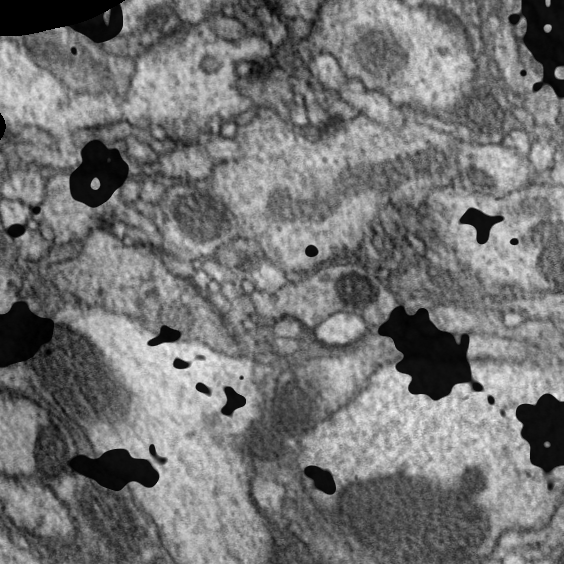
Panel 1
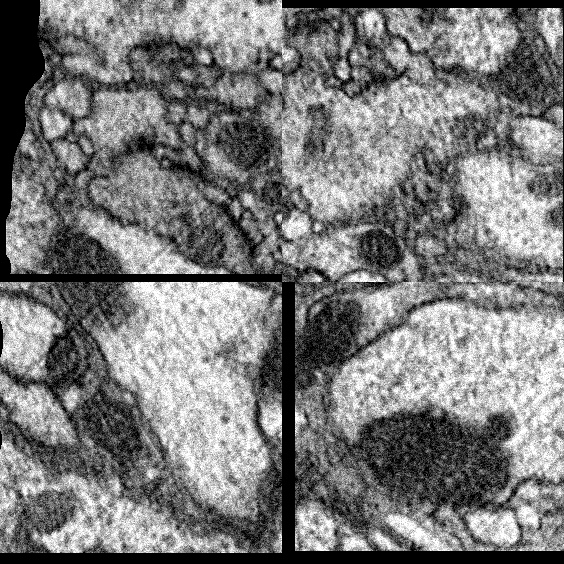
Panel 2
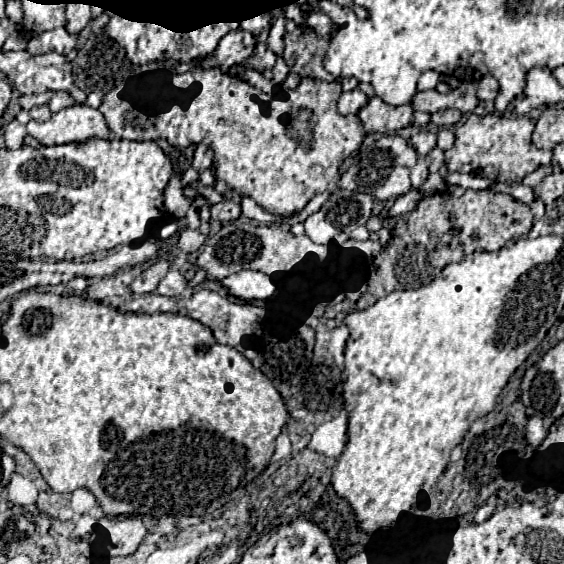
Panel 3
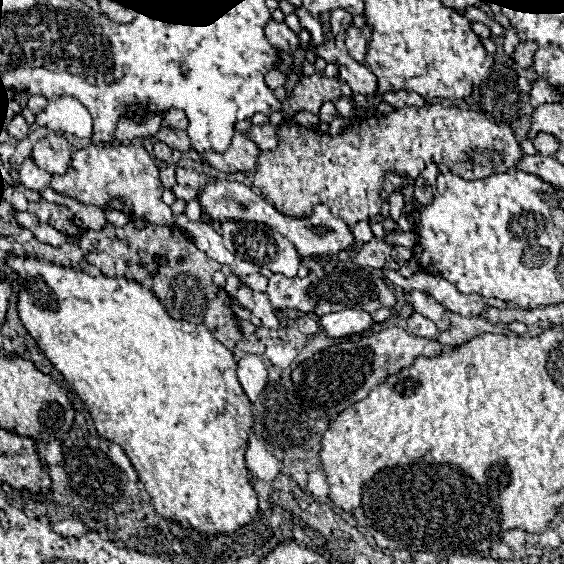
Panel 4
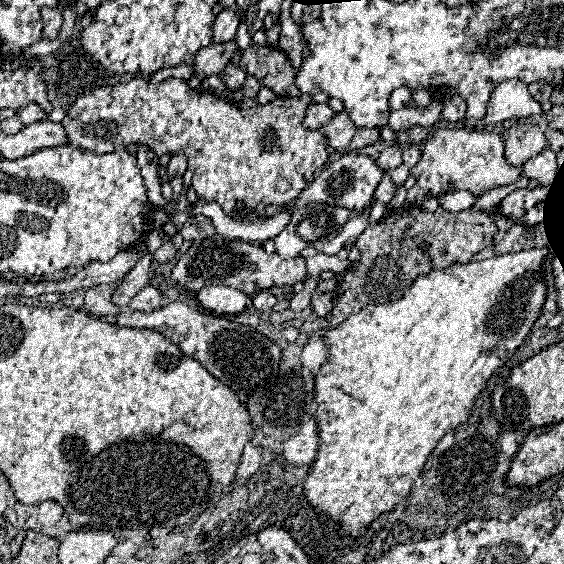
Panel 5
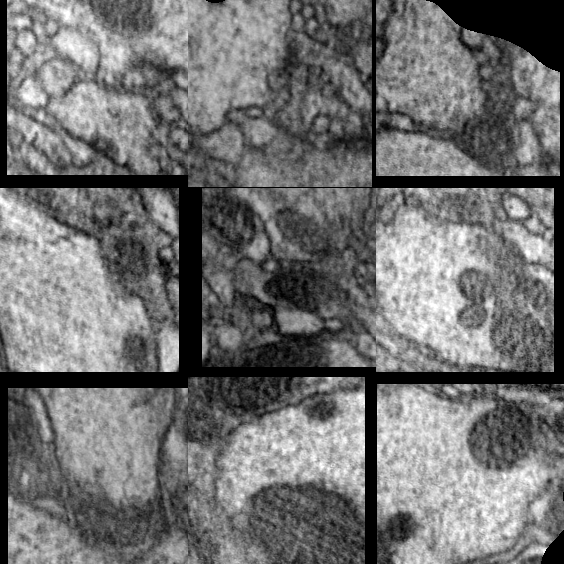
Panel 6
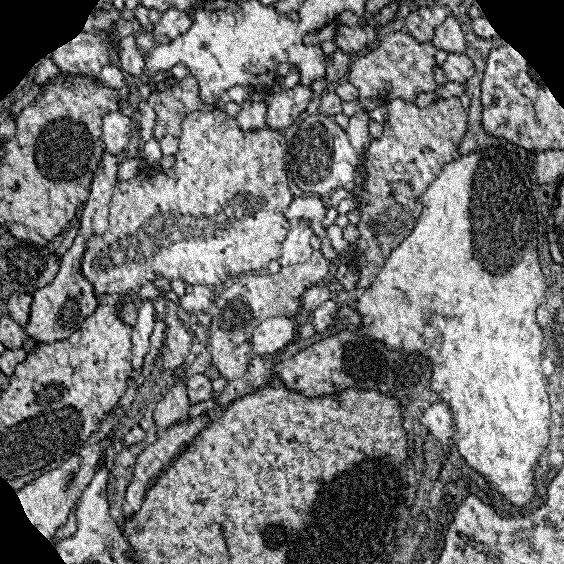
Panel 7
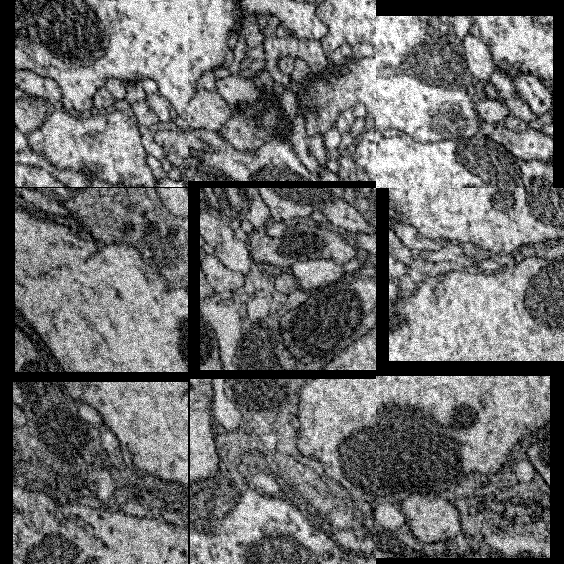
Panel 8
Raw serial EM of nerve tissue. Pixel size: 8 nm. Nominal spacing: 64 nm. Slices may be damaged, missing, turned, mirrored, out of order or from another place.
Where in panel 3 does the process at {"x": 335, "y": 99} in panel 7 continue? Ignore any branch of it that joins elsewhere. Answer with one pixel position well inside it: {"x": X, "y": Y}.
{"x": 424, "y": 141}

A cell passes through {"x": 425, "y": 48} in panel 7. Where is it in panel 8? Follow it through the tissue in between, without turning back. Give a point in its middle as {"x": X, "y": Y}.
{"x": 109, "y": 147}

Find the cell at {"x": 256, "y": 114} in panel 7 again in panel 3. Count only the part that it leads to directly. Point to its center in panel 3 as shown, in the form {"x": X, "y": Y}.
{"x": 348, "y": 103}

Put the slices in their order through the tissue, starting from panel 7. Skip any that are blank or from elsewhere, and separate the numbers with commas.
7, 1, 2, 3, 5, 4, 6, 8

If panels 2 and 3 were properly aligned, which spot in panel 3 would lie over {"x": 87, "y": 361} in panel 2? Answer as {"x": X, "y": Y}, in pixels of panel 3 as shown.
{"x": 518, "y": 395}

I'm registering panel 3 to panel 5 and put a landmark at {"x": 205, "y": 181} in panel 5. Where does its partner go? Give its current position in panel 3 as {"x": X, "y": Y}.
{"x": 235, "y": 166}

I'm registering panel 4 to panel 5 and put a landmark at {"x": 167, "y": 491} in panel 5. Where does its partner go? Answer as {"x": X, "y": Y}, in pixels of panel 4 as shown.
{"x": 397, "y": 518}

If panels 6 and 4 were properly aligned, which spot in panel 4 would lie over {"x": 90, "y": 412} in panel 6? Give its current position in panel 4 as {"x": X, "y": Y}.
{"x": 167, "y": 441}

